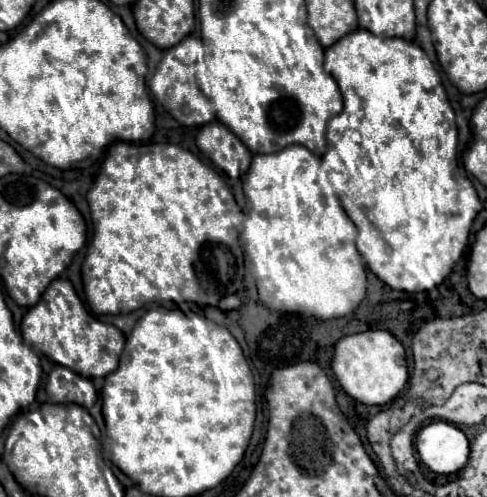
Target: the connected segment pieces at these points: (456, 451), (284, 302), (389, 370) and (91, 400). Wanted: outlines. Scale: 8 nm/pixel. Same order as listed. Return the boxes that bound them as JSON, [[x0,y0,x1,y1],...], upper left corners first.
[[415,420,469,474],[242,144,365,320],[331,330,409,404],[45,366,97,408]]

